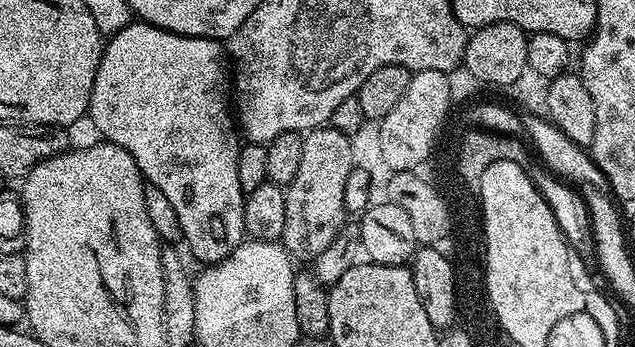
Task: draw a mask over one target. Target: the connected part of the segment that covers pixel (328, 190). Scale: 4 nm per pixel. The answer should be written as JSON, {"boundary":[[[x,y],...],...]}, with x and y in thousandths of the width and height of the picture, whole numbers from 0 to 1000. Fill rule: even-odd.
{"boundary":[[[520,360],[498,366],[477,389],[468,510],[461,510],[461,522],[449,539],[449,660],[443,692],[447,712],[507,718],[534,680],[534,663],[543,648],[545,631],[540,628],[550,620],[540,588],[543,519],[562,470],[553,412],[548,389]]]}

